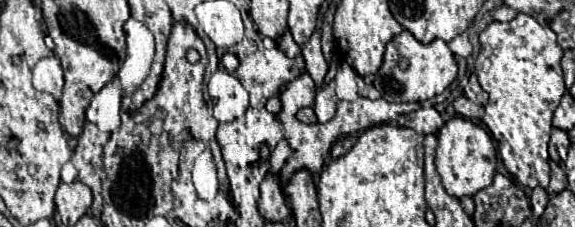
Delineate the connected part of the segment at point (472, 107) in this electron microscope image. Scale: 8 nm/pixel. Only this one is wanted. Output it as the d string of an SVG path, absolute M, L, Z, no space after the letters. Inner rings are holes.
M457 97L455 103L453 103L455 111L467 119L473 119L473 121L481 121L483 119L483 113L485 109L481 105L475 105L473 101L469 101L467 97Z

